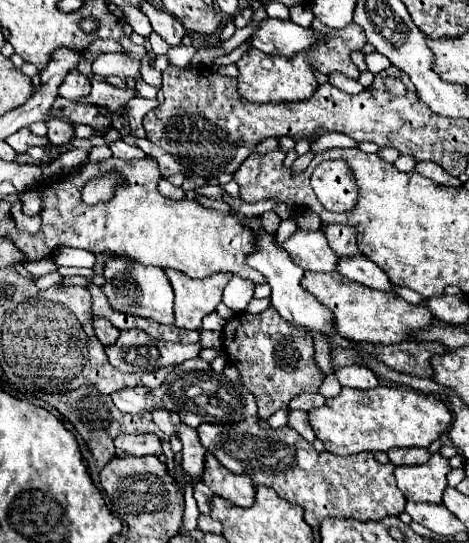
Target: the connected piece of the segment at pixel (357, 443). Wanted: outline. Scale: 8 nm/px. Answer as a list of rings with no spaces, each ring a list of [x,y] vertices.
[[[378,385],[370,391],[344,387],[338,397],[326,399],[326,405],[310,411],[310,425],[326,451],[334,455],[352,455],[360,451],[390,451],[396,447],[428,447],[448,429],[452,413],[444,401],[434,395],[414,391],[404,385]]]

